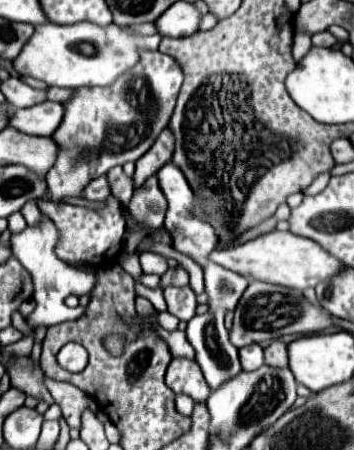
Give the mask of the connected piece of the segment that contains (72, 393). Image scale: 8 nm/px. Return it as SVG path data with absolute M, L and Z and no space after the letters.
M46 378L46 386L55 403L60 406L62 416L68 422L68 426L80 430L80 414L88 408L88 396L72 384L56 382L50 378Z

